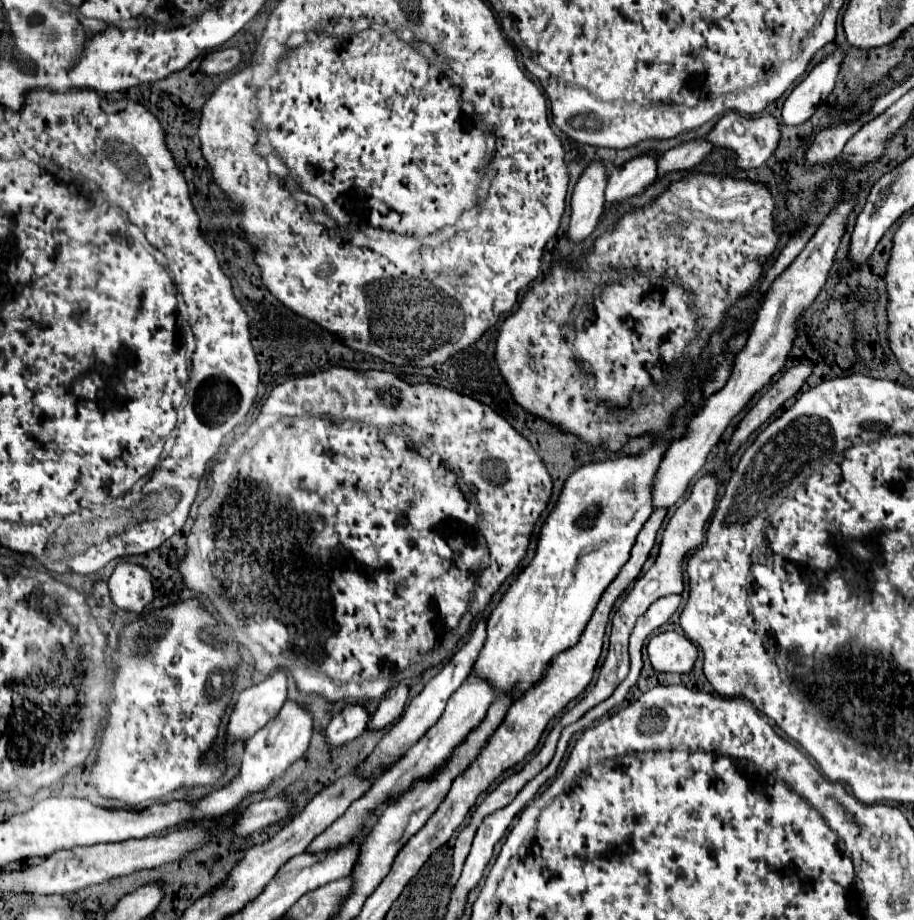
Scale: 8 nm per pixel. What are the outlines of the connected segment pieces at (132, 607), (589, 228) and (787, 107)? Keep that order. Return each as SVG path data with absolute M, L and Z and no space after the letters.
M134 561L118 563L114 567L108 589L114 605L134 615L142 615L146 605L154 601L152 573Z
M602 159L590 161L572 191L572 201L570 201L572 217L568 231L572 241L582 241L594 231L598 217L604 209L606 181L608 175Z
M836 49L832 55L822 59L800 85L794 87L782 107L784 125L800 125L814 115L818 105L832 93L842 61L844 51Z

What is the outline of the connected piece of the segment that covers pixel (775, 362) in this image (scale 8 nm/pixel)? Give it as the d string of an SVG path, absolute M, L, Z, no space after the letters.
M852 201L842 203L812 235L812 239L806 243L802 253L792 261L790 267L786 267L770 285L764 305L758 311L758 321L750 331L750 337L746 341L746 347L736 355L732 375L728 383L714 395L708 397L704 409L690 421L688 433L684 439L670 443L668 451L664 453L660 467L652 481L652 505L654 509L660 507L672 507L680 497L684 497L686 487L690 479L700 471L700 467L706 461L706 455L710 449L718 443L720 435L728 427L728 423L746 407L746 403L772 379L774 373L782 371L784 361L790 353L792 339L796 333L796 319L798 315L816 299L822 285L826 283L828 271L832 267L836 249L840 245L840 239L844 235L846 217L852 209Z

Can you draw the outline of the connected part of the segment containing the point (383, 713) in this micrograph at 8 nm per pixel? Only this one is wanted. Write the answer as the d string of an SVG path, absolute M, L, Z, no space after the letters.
M396 685L396 687L392 687L392 689L384 695L384 699L380 701L376 713L370 717L368 729L370 729L370 731L378 731L378 729L384 729L386 725L390 725L392 721L396 721L396 719L402 715L402 711L404 711L406 697L408 697L406 685Z

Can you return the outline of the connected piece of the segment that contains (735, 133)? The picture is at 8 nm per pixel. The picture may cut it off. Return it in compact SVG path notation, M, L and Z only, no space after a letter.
M726 113L716 127L712 129L712 133L708 135L708 139L722 149L728 149L736 155L736 165L740 169L752 169L752 167L760 167L778 147L780 143L780 121L766 113L766 115L754 115L754 117L742 117L740 113Z

